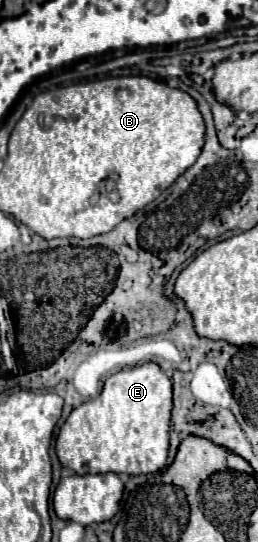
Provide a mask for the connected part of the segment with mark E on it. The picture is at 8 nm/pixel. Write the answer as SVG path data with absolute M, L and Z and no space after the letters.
M144 363L144 365L122 369L106 379L102 393L96 399L82 403L68 415L68 419L64 421L56 437L56 455L62 467L72 469L76 475L156 473L166 465L166 457L168 457L170 411L172 411L172 381L164 375L164 371L156 363Z

